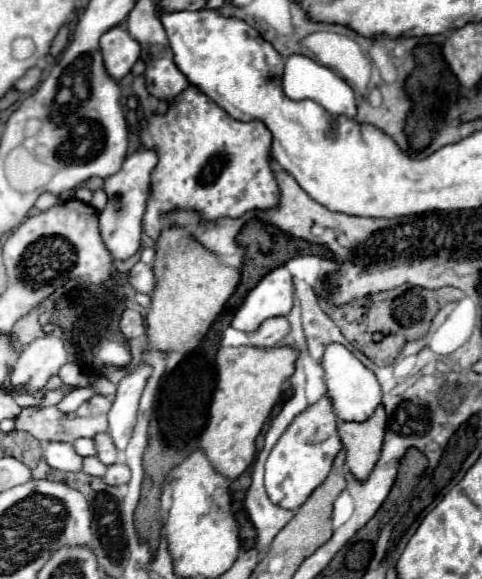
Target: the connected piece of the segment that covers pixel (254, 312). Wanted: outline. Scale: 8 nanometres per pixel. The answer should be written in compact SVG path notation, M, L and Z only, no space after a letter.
M276 267L260 279L248 293L242 307L232 319L232 327L240 331L254 331L262 321L272 315L288 315L294 299L294 283L288 269Z

